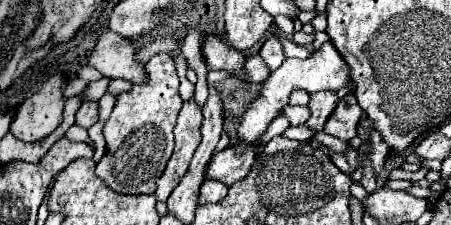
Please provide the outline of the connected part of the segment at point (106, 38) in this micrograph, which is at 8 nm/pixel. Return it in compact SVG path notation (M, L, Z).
M105 30L99 34L87 64L99 70L103 76L125 78L131 80L133 84L141 84L145 72L143 66L133 60L133 54L135 54L135 46L127 38L111 30Z

